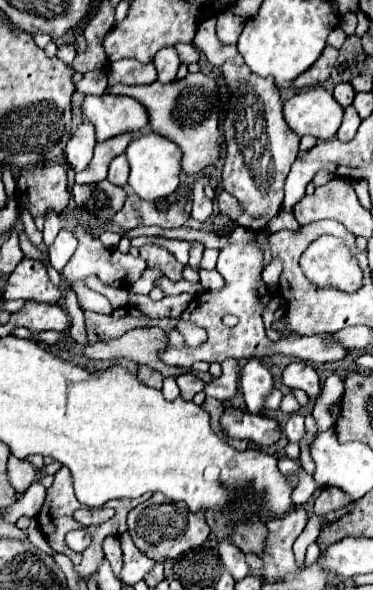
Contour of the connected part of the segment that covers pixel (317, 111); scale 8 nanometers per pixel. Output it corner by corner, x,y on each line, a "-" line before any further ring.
324,87
296,93
284,105
284,119
296,135
332,139
342,123
344,109

